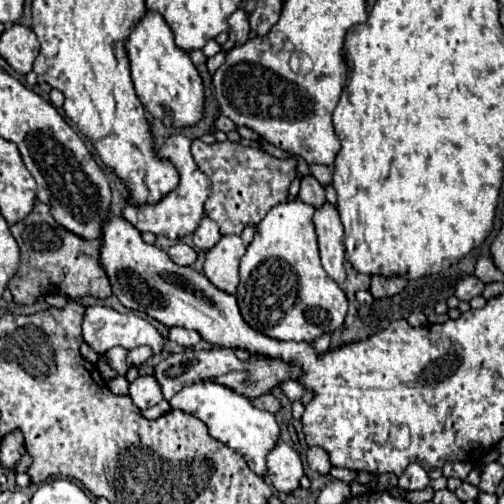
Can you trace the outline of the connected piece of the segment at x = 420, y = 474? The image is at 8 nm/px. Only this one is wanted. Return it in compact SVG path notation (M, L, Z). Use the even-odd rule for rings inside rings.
M410 463L404 473L400 475L400 481L398 481L398 487L404 489L404 491L416 491L416 489L424 489L428 487L430 483L430 477L426 473L424 467L420 467L418 463Z

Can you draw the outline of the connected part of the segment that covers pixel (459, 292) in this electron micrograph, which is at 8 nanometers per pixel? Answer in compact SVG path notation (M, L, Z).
M466 275L462 277L456 287L454 287L454 295L460 299L460 301L470 301L472 297L480 295L484 289L484 283L480 283L480 279L476 279L474 275Z

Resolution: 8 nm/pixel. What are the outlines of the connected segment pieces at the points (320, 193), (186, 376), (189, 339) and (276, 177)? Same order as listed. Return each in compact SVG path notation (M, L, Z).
M306 177L302 179L302 185L300 185L300 195L298 195L304 203L320 209L324 203L326 203L326 191L324 187L314 179L314 177Z
M214 347L210 351L186 351L186 353L174 353L160 361L154 369L154 379L158 381L162 395L166 401L170 401L182 387L212 379L216 383L224 383L226 387L232 387L234 391L240 391L240 395L248 395L248 399L260 397L262 393L268 393L272 387L278 387L280 383L288 379L296 379L302 371L296 365L288 365L278 359L264 359L264 357L250 357L248 361L240 361L232 349Z
M172 327L170 329L170 341L176 341L182 347L194 347L200 341L200 335L196 331L188 331L182 327Z
M194 139L192 157L212 183L212 193L204 203L204 211L218 223L222 235L240 235L246 225L258 225L274 205L288 201L290 183L296 179L298 159L294 155L276 159L258 147L238 147L232 141L206 145L200 139Z

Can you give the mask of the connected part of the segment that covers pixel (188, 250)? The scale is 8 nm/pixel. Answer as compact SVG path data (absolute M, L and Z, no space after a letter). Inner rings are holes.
M184 243L172 245L166 253L168 253L168 257L170 257L174 263L178 263L178 265L192 265L194 259L196 259L196 251L194 251L192 247L184 245Z

